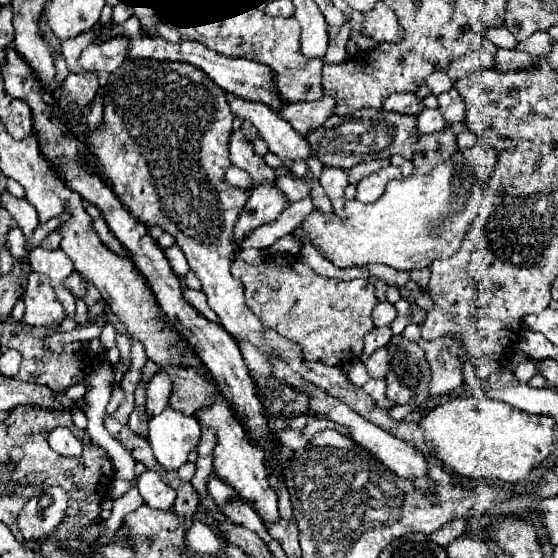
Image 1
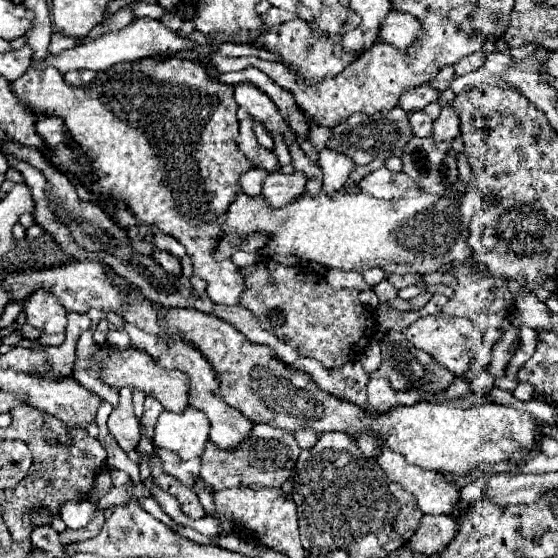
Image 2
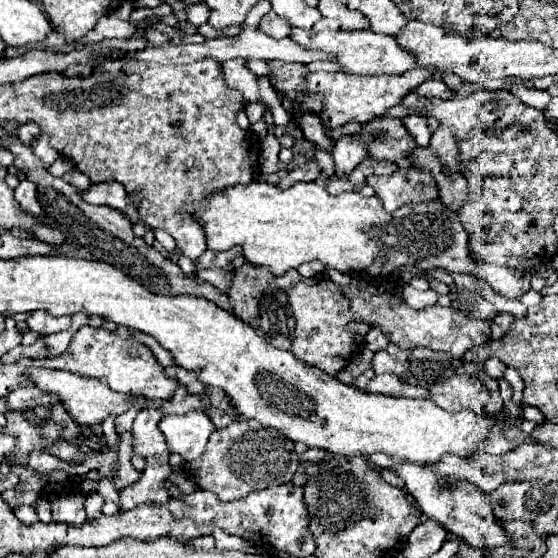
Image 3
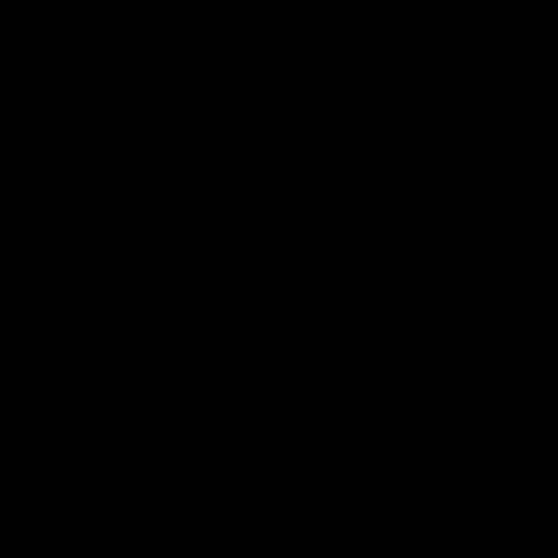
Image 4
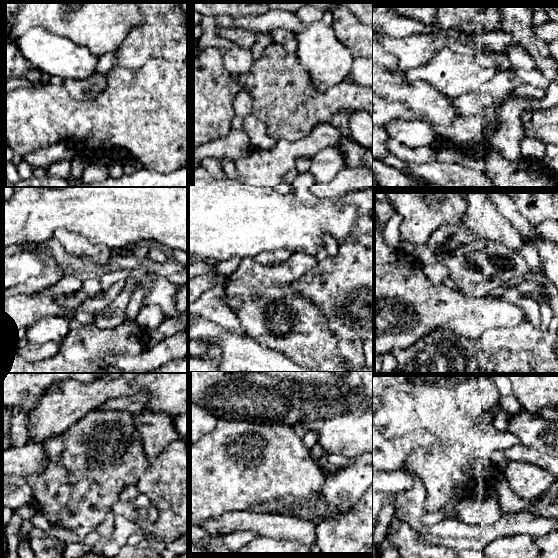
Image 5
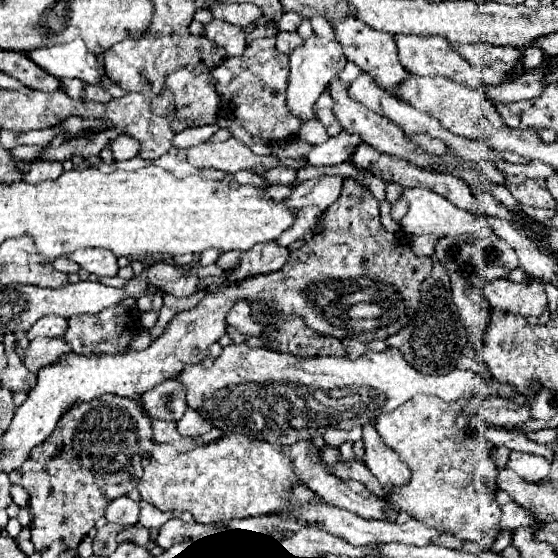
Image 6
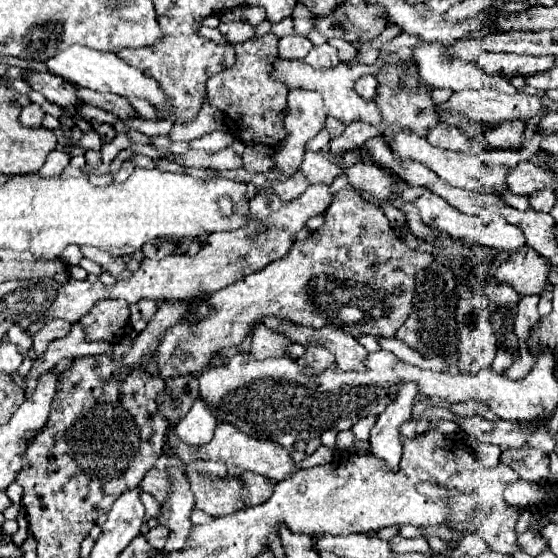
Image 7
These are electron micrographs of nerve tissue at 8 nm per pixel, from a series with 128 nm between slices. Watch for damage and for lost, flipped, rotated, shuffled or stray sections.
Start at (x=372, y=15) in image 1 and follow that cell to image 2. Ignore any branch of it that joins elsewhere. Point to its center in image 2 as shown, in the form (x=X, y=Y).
(x=400, y=31)

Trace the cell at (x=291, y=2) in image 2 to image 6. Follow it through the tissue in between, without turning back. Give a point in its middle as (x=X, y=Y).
(x=312, y=66)

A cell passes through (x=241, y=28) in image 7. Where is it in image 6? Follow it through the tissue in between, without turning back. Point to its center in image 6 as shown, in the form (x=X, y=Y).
(x=232, y=39)

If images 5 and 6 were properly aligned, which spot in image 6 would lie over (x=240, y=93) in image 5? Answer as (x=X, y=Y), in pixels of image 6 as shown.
(x=232, y=89)

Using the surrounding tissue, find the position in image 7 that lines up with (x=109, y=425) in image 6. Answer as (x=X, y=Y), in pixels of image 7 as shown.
(x=109, y=425)

